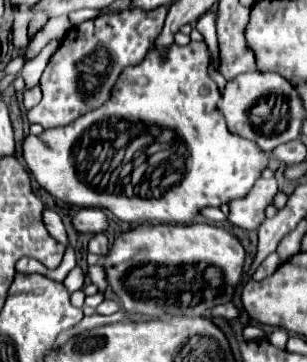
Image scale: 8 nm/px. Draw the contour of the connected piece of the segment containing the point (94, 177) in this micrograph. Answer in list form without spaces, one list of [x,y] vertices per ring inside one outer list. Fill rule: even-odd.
[[[189,42],[187,46],[171,44],[165,56],[151,48],[143,62],[127,66],[119,74],[111,98],[101,108],[83,114],[77,122],[47,128],[41,136],[29,134],[23,140],[23,158],[29,172],[53,198],[71,206],[107,210],[119,222],[127,224],[191,222],[203,206],[221,206],[245,196],[267,166],[269,154],[255,142],[227,130],[225,118],[217,108],[221,92],[209,76],[209,62],[205,42]],[[133,142],[137,142],[135,158],[143,168],[123,166],[123,156]],[[151,148],[167,150],[167,158],[149,158]]]

